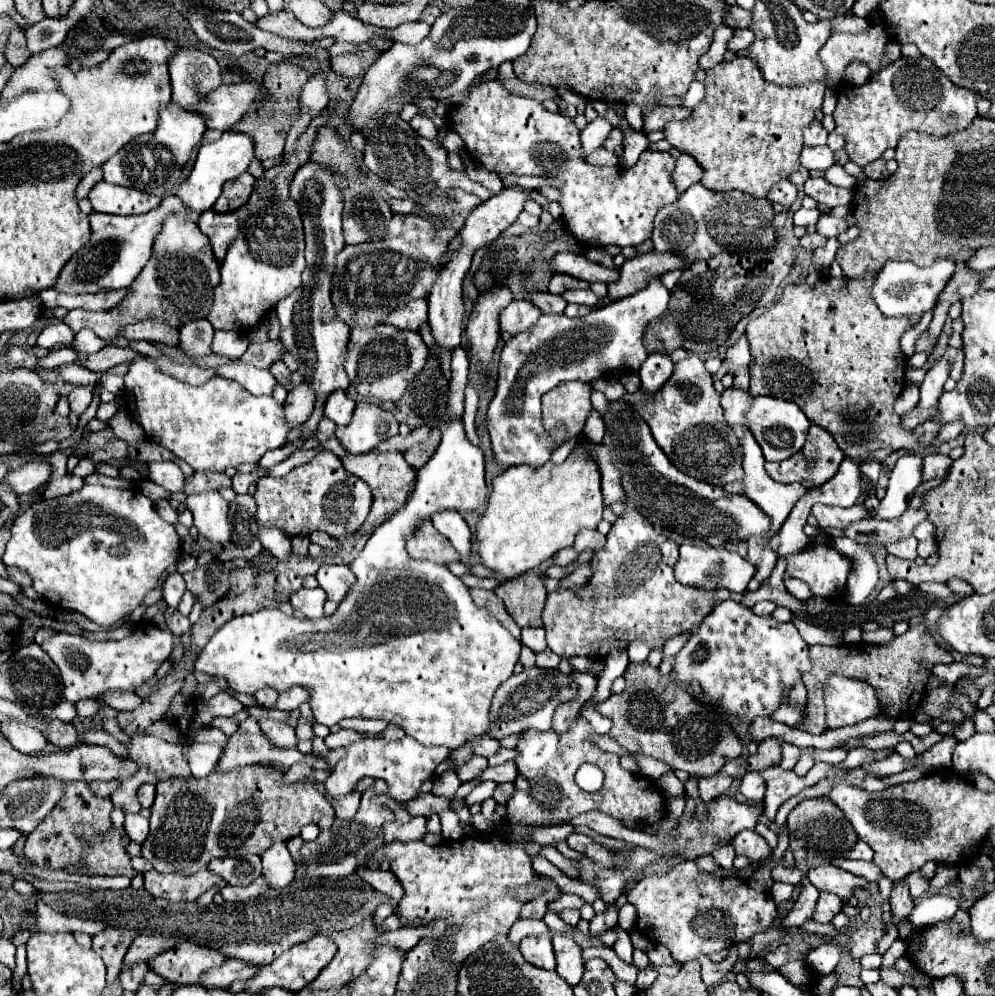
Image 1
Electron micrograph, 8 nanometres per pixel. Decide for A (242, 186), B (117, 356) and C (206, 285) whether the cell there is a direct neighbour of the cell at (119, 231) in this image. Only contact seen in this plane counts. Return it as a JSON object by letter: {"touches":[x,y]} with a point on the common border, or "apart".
{"A":"apart","B":"apart","C":{"touches":[154,239]}}

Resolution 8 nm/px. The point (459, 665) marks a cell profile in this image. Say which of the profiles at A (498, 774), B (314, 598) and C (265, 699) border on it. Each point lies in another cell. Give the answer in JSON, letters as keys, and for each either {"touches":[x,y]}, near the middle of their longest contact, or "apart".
{"A":"apart","B":{"touches":[310,617]},"C":{"touches":[267,686]}}

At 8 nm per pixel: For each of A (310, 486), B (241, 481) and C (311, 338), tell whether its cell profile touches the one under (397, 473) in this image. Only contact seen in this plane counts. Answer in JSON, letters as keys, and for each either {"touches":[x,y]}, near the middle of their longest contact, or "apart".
{"A":{"touches":[366,484]},"B":"apart","C":"apart"}

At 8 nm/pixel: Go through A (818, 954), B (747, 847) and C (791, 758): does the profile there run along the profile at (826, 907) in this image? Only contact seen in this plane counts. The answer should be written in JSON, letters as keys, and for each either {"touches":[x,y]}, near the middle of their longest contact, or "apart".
{"A":"apart","B":"apart","C":"apart"}

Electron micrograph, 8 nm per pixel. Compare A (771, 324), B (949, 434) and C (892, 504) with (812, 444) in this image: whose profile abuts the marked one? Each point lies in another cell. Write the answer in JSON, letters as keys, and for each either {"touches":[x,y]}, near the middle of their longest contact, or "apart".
{"A":{"touches":[831,437]},"B":"apart","C":"apart"}

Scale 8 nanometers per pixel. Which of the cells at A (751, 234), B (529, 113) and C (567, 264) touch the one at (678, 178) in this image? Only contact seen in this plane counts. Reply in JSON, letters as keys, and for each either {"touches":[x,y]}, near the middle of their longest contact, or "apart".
{"A":{"touches":[688,187]},"B":{"touches":[672,179]},"C":"apart"}

